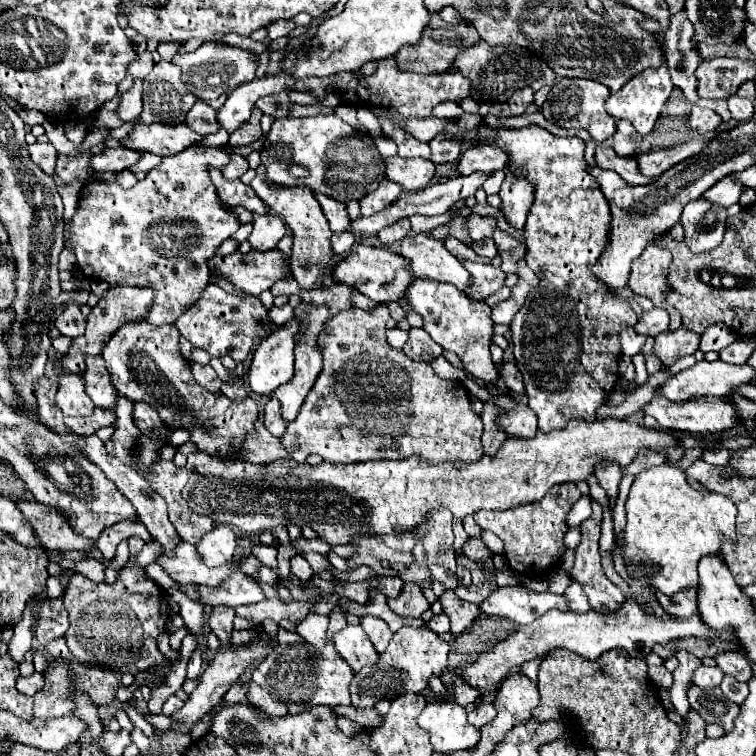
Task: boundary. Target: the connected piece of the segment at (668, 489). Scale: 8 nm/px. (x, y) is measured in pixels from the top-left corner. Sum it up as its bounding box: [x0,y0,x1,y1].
[617,462,737,596]

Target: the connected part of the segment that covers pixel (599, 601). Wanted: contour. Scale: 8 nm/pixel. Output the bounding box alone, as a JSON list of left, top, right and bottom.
[571,500,625,608]

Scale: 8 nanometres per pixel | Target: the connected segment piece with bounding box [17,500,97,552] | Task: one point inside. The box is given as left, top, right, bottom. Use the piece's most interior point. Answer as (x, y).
(53, 527)

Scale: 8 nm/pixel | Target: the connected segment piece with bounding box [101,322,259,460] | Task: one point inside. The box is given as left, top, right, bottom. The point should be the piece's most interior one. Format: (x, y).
(144, 361)

